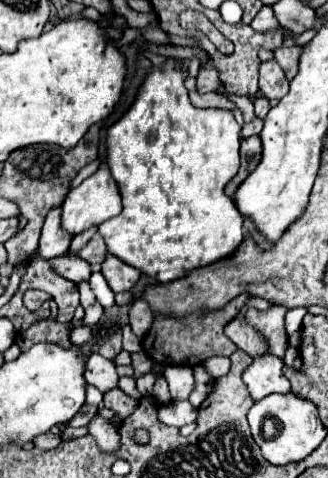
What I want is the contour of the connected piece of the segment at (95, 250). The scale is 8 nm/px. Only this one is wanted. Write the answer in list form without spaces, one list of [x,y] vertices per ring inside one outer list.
[[[95,234],[95,236],[89,240],[89,244],[87,244],[77,256],[83,258],[83,260],[87,260],[87,262],[91,262],[91,264],[103,262],[105,256],[107,256],[107,248],[105,248],[105,242],[103,242],[101,234]]]

